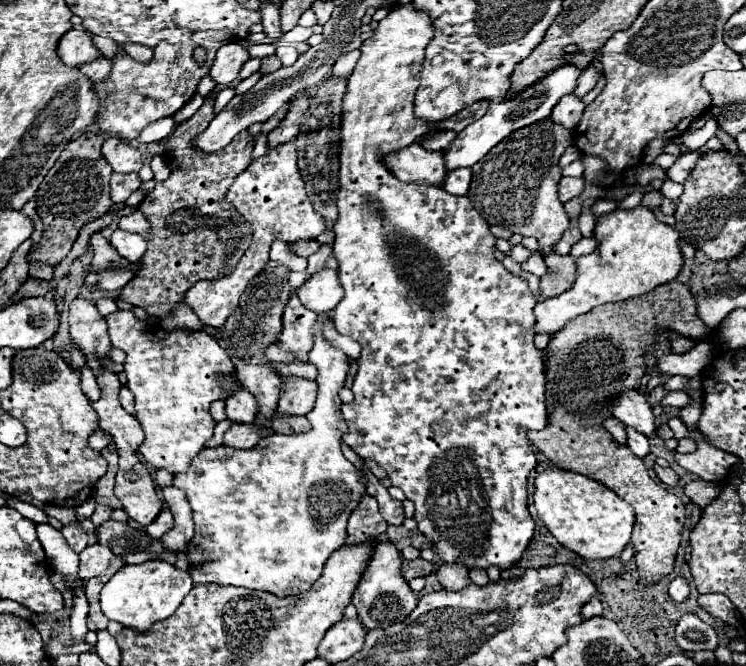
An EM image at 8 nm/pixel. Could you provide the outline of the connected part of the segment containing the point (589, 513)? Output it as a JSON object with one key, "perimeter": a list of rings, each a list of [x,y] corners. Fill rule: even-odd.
{"perimeter":[[[561,468],[539,472],[535,480],[533,500],[541,520],[557,538],[557,542],[585,560],[603,560],[619,556],[631,538],[635,524],[631,504],[621,500],[603,484],[589,480],[587,476],[579,476]]]}

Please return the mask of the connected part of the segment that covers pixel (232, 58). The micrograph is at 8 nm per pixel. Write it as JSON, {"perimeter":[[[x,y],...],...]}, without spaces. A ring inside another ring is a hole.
{"perimeter":[[[237,42],[225,44],[223,48],[217,50],[217,56],[215,56],[215,62],[213,62],[209,76],[221,86],[231,86],[237,80],[239,70],[243,68],[243,64],[247,60],[249,60],[247,48],[243,48]]]}

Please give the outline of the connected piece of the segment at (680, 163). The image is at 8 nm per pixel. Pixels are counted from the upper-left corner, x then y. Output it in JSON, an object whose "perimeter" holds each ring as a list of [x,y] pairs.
{"perimeter":[[[697,152],[681,154],[681,156],[675,160],[675,164],[673,164],[671,168],[667,168],[667,178],[669,178],[671,182],[679,182],[679,184],[683,184],[683,182],[687,180],[689,172],[693,170],[697,158],[701,158],[701,154],[697,154]]]}

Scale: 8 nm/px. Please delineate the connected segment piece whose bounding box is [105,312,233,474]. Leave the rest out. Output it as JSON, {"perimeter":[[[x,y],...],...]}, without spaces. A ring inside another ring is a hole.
{"perimeter":[[[111,312],[105,316],[109,326],[109,340],[113,346],[121,348],[125,352],[125,376],[127,376],[127,388],[135,396],[135,410],[137,420],[141,422],[141,428],[145,432],[145,442],[141,444],[139,452],[147,466],[151,468],[165,468],[171,474],[185,472],[189,468],[189,462],[197,452],[205,446],[205,442],[213,436],[213,418],[209,414],[209,406],[215,400],[223,400],[227,394],[223,386],[217,382],[217,376],[231,374],[233,364],[225,350],[211,340],[211,336],[205,332],[193,332],[193,330],[165,330],[159,324],[143,322],[133,312]]]}

